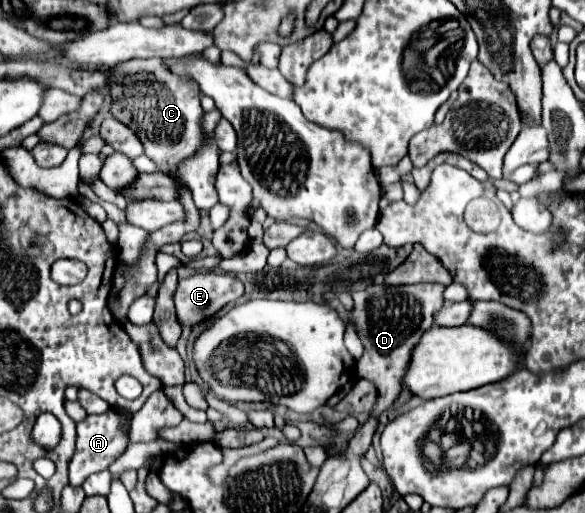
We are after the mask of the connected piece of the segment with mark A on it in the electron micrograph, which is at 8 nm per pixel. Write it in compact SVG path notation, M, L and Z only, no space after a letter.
M110 408L104 414L98 416L88 416L84 422L78 422L78 440L76 440L76 452L70 462L70 484L72 486L82 486L82 482L94 474L106 470L122 452L126 446L126 438L118 428L118 414L114 408Z

